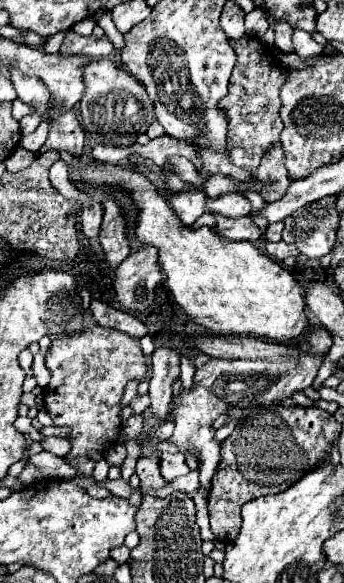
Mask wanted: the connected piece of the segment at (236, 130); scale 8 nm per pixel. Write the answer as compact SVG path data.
M245 36L233 44L233 50L237 54L237 64L233 68L229 94L221 100L221 108L229 120L229 154L233 164L255 172L261 156L271 144L279 140L279 134L283 130L283 122L279 118L279 88L285 82L289 70L285 68L283 72L281 66L275 64L271 50L257 38Z

